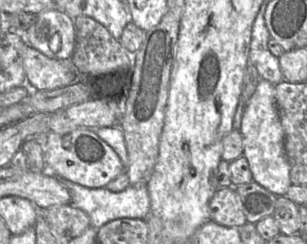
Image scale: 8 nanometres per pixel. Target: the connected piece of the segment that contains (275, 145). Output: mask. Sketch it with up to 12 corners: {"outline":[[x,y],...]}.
{"outline":[[260,80],[239,131],[252,181],[291,185],[275,85]]}

